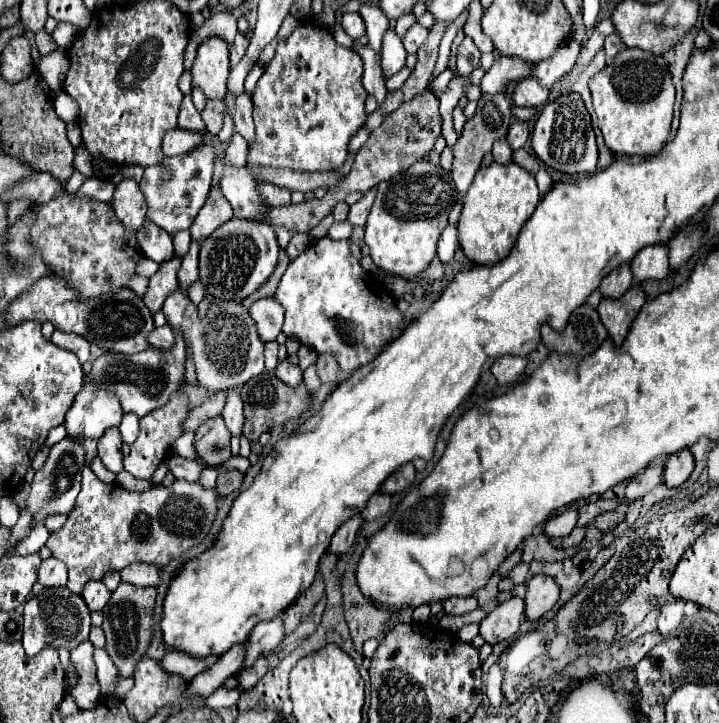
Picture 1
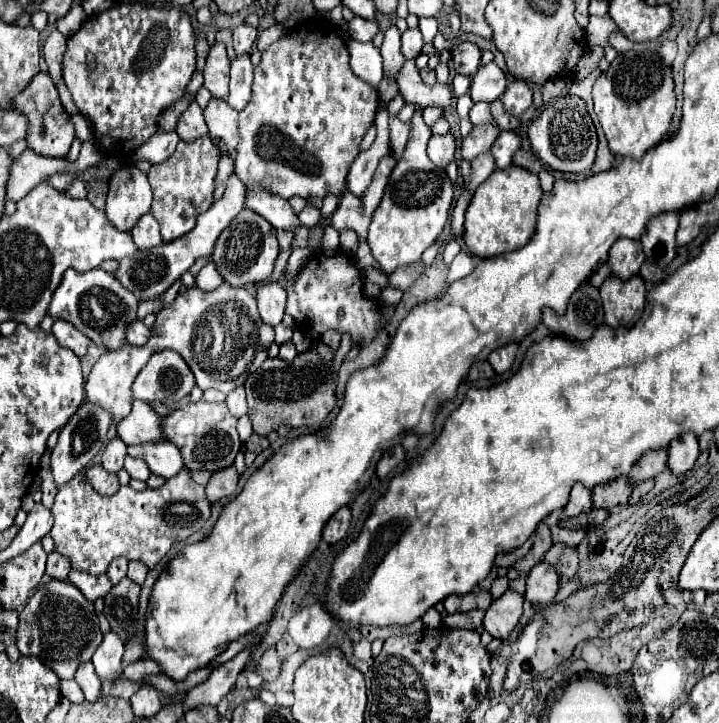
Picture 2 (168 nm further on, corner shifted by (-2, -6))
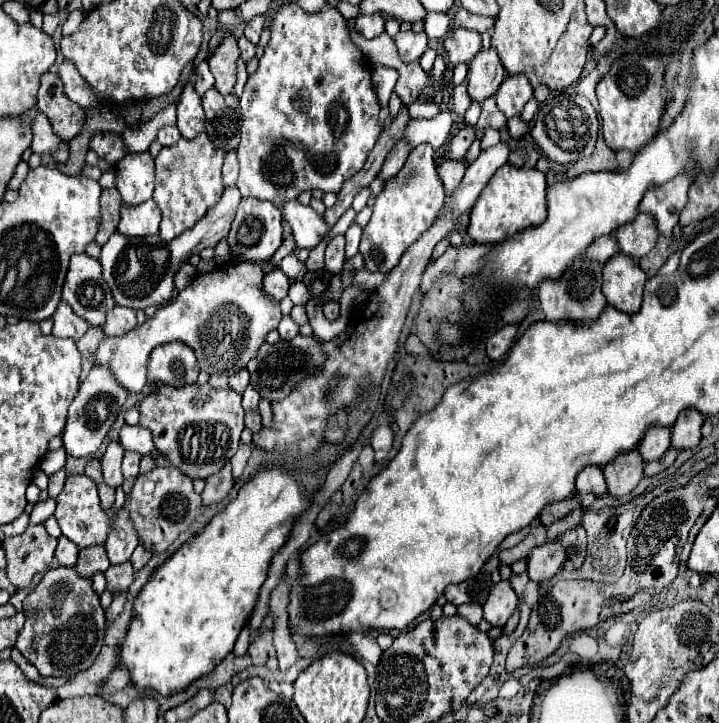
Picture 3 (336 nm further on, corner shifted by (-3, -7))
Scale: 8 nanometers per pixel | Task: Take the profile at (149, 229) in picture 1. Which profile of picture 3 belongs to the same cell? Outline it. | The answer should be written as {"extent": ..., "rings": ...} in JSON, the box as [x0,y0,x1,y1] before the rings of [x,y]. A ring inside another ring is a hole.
{"extent":[117,200,161,236],"rings":[[[155,200],[141,202],[137,206],[121,204],[121,220],[117,224],[117,232],[125,236],[151,236],[159,232],[161,212]]]}

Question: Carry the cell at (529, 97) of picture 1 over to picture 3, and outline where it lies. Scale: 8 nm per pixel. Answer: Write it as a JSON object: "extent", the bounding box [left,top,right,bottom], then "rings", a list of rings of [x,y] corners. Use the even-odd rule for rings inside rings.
{"extent":[495,74,533,118],"rings":[[[523,74],[507,76],[495,98],[497,98],[499,110],[507,118],[519,116],[523,112],[523,106],[533,98],[533,88],[529,86],[527,76],[523,76]]]}

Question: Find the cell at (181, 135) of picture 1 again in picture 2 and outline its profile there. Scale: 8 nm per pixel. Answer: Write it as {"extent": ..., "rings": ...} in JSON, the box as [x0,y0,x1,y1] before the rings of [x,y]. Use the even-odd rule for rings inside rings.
{"extent":[140,133,180,165],"rings":[[[160,133],[160,135],[154,135],[150,141],[146,141],[142,147],[140,147],[140,153],[146,161],[150,161],[152,165],[156,163],[162,163],[166,161],[174,151],[176,151],[176,145],[178,145],[180,137],[176,133]]]}

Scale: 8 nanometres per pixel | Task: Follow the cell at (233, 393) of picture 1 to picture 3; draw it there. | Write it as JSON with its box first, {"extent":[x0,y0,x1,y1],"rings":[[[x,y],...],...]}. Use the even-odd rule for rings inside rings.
{"extent":[229,370,249,394],"rings":[[[239,370],[239,372],[235,372],[229,378],[229,386],[235,388],[235,392],[239,392],[239,394],[243,394],[243,390],[245,390],[247,384],[249,384],[249,372],[247,370]]]}

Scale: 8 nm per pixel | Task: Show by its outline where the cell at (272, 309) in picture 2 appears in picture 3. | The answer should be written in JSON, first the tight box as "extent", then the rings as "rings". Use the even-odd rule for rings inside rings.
{"extent":[265,268,289,300],"rings":[[[273,268],[265,274],[265,292],[275,296],[277,300],[283,300],[283,296],[287,296],[287,290],[289,290],[289,278],[281,272],[281,268]]]}

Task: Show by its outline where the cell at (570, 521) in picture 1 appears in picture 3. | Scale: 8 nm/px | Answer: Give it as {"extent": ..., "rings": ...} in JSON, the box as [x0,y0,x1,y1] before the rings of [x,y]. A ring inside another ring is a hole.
{"extent":[577,464,607,496],"rings":[[[589,464],[577,474],[577,492],[591,492],[595,496],[603,496],[607,492],[603,468]]]}

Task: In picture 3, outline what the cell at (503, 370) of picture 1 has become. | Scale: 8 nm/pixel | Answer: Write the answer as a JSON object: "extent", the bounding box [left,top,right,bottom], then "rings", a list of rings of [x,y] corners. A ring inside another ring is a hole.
{"extent":[487,324,517,360],"rings":[[[507,324],[503,328],[499,328],[497,332],[493,332],[489,338],[487,338],[487,354],[491,360],[503,360],[503,356],[509,352],[511,344],[513,344],[513,338],[517,334],[517,328],[513,324]]]}

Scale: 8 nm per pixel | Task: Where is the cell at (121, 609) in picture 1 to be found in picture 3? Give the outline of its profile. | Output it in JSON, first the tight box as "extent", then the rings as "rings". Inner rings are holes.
{"extent":[105,562,133,594],"rings":[[[123,562],[123,564],[115,564],[115,566],[109,566],[107,572],[105,572],[105,578],[107,578],[107,590],[115,594],[119,594],[121,590],[127,590],[133,582],[133,566],[131,562]]]}

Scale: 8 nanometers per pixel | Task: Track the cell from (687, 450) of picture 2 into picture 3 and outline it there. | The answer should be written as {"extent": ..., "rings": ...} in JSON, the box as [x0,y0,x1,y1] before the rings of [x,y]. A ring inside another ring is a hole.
{"extent":[671,408,703,450],"rings":[[[687,408],[679,414],[677,422],[671,428],[671,444],[679,450],[683,448],[695,448],[701,440],[701,426],[703,426],[703,414],[695,408]]]}

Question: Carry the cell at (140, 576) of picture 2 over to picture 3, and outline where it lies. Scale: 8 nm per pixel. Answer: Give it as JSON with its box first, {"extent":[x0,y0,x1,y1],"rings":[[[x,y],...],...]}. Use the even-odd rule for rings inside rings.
{"extent":[131,546,151,570],"rings":[[[137,546],[135,548],[135,552],[131,554],[131,564],[133,564],[133,568],[135,570],[141,570],[147,562],[149,562],[149,558],[151,558],[151,550],[147,550],[145,546]]]}

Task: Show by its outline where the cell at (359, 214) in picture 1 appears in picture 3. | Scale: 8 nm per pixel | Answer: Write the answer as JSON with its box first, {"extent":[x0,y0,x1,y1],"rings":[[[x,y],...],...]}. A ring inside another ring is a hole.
{"extent":[381,138,411,180],"rings":[[[401,138],[401,140],[391,148],[391,152],[389,152],[389,156],[387,156],[387,160],[385,160],[383,168],[381,168],[381,176],[383,176],[385,180],[391,178],[391,176],[395,176],[395,174],[403,168],[403,164],[405,164],[409,152],[411,152],[411,146],[407,144],[407,140]]]}

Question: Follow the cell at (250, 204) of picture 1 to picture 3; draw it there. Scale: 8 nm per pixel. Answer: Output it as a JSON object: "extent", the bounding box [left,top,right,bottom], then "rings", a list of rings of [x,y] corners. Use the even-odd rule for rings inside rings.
{"extent":[283,200,331,248],"rings":[[[291,200],[283,206],[283,216],[291,224],[293,238],[297,242],[297,248],[315,248],[319,242],[329,238],[331,226],[325,222],[323,216],[319,216],[309,206],[299,204],[299,200]]]}

